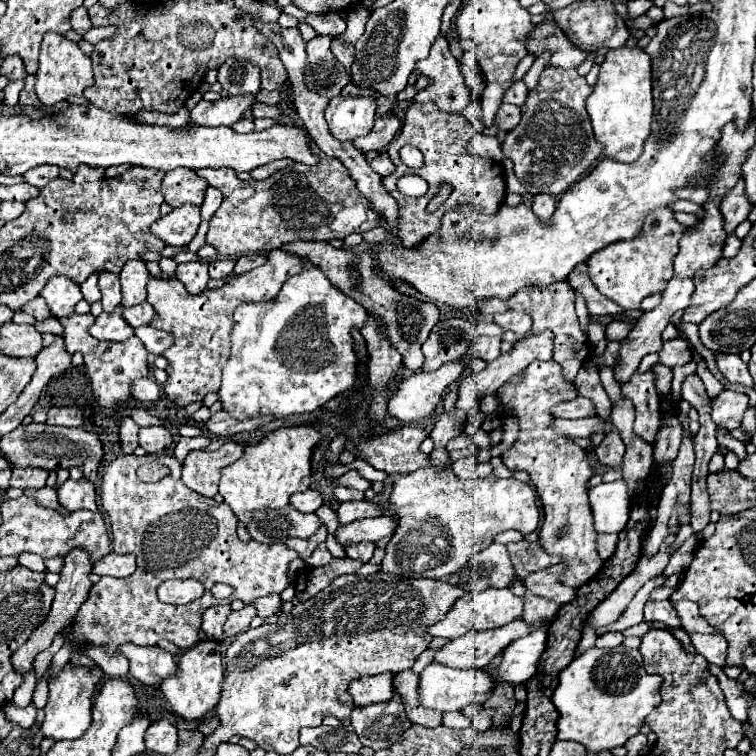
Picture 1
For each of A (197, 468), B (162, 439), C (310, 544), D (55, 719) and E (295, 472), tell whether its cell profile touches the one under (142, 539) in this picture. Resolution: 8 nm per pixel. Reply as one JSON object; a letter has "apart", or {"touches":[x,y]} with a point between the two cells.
{"A":{"touches":[191,488]},"B":{"touches":[158,455]},"C":{"touches":[291,548]},"D":{"touches":[82,666]},"E":{"touches":[231,510]}}

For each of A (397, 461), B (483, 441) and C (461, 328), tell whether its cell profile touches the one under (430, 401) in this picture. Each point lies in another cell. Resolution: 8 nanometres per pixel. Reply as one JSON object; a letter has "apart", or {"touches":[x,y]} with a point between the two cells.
{"A":{"touches":[411,424]},"B":"apart","C":{"touches":[440,366]}}

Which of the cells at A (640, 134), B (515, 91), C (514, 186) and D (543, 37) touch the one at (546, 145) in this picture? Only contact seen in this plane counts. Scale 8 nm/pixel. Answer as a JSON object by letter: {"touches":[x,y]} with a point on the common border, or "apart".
{"A":{"touches":[591,123]},"B":{"touches":[525,99]},"C":{"touches":[519,180]},"D":{"touches":[561,67]}}

